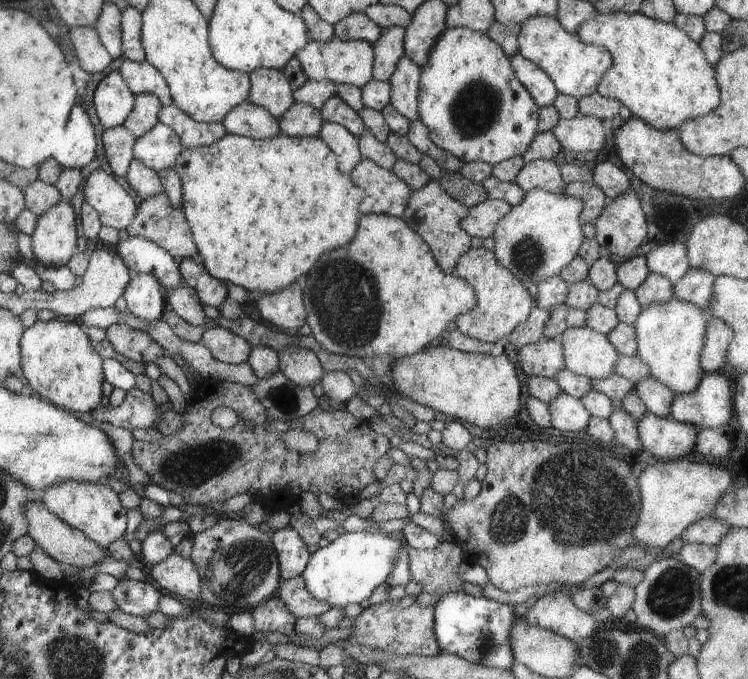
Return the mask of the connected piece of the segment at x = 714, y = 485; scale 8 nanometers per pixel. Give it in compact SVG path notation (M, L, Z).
M681 457L648 465L637 478L642 506L635 526L635 537L638 545L646 547L666 547L696 521L712 515L719 498L732 486L732 472L726 466L690 462Z

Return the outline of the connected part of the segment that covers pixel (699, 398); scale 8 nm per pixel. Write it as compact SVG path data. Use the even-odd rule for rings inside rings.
M718 372L708 373L691 393L674 397L669 415L695 427L726 426L732 418L732 390L728 380Z

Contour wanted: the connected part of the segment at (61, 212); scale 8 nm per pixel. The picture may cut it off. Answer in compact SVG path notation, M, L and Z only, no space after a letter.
M62 199L37 216L31 234L33 256L47 267L59 267L76 254L76 214L70 200Z

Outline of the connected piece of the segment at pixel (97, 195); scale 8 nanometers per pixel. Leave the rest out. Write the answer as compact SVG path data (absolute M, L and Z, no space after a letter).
M103 169L91 172L82 192L85 201L99 214L103 226L126 229L138 214L134 198Z

